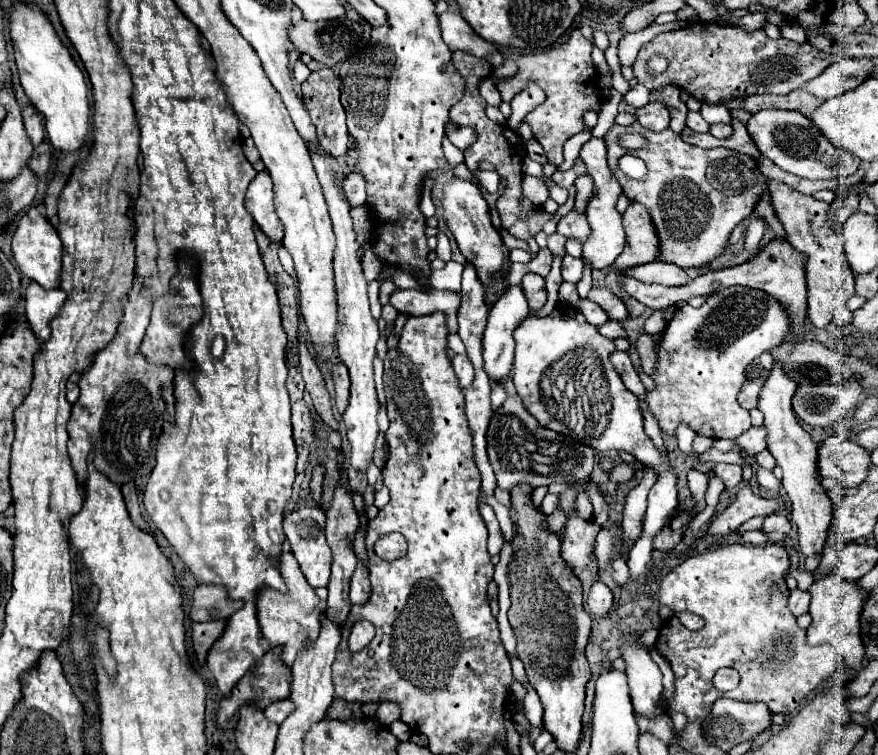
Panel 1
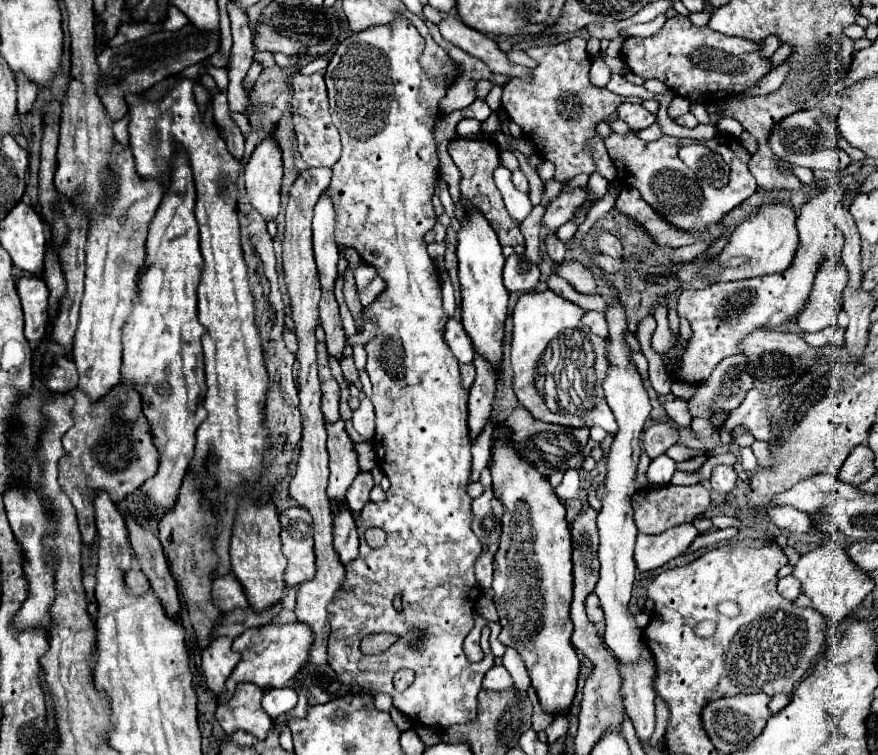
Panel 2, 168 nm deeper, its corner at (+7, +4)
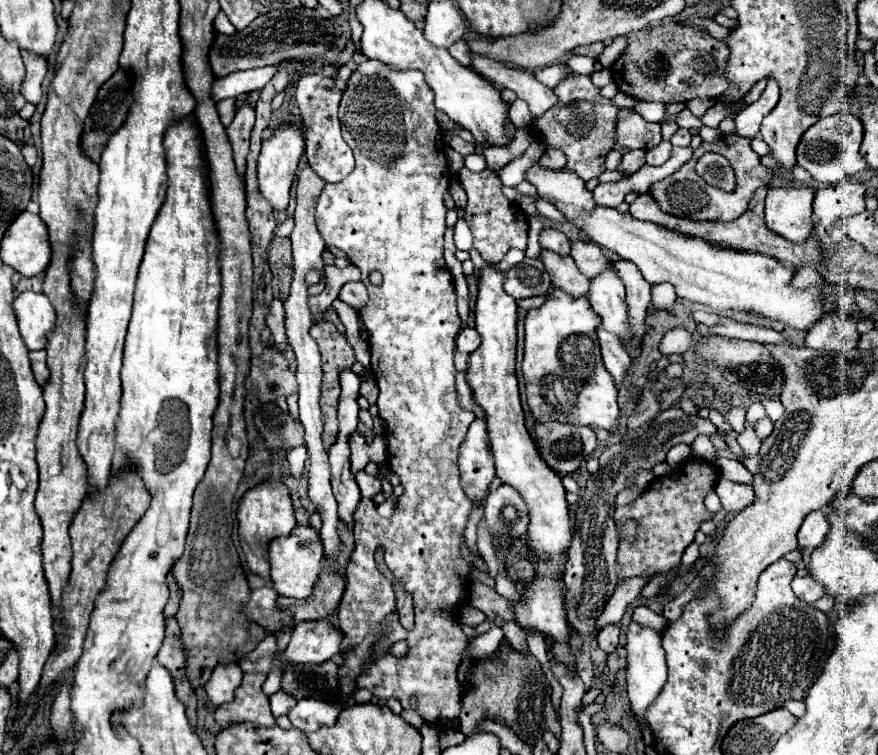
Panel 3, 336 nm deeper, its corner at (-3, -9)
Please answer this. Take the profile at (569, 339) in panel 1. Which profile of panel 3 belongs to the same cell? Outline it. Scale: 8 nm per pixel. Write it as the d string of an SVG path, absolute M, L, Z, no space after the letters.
M552 290L550 298L526 314L524 346L524 382L532 416L538 422L562 422L576 426L598 426L612 432L618 420L618 388L604 368L596 328L600 316L588 304L588 298L572 298L562 290Z

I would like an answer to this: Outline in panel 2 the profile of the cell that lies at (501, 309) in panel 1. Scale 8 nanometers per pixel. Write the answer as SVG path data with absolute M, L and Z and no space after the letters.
M474 357L474 365L476 379L470 387L468 399L468 433L472 441L484 431L492 413L492 401L496 397L496 377L494 371L490 371L490 365L482 357Z

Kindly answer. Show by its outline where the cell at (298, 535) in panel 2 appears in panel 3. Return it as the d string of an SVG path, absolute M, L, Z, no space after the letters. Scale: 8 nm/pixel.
M296 526L288 538L276 538L270 542L270 566L272 582L280 596L308 598L318 580L324 560L324 546L318 532L312 526Z

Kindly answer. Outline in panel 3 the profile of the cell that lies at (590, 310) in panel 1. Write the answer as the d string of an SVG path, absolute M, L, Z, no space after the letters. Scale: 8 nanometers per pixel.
M602 326L598 328L598 342L600 342L600 350L602 350L602 360L604 366L608 368L608 372L614 376L616 386L622 384L624 378L624 368L628 366L628 354L624 352L618 336L612 336L610 332L606 332Z

